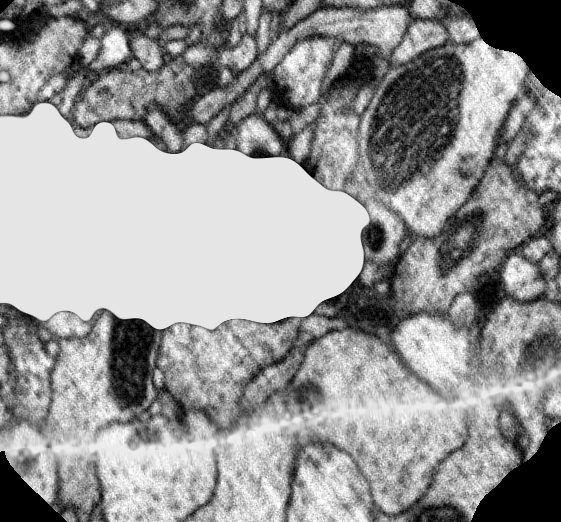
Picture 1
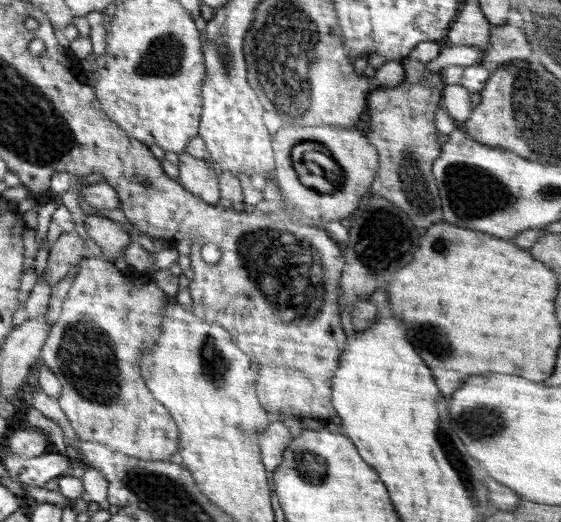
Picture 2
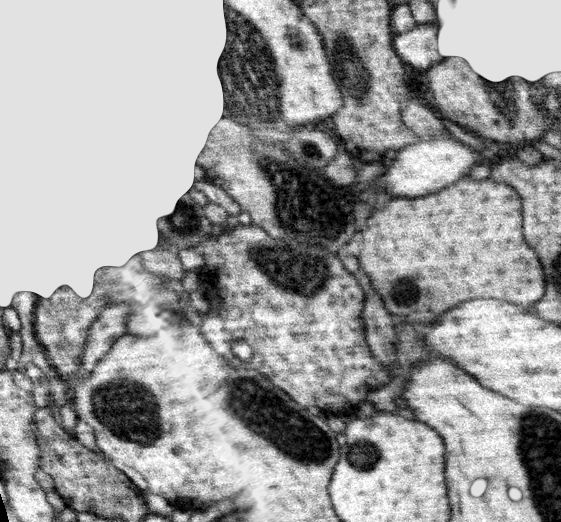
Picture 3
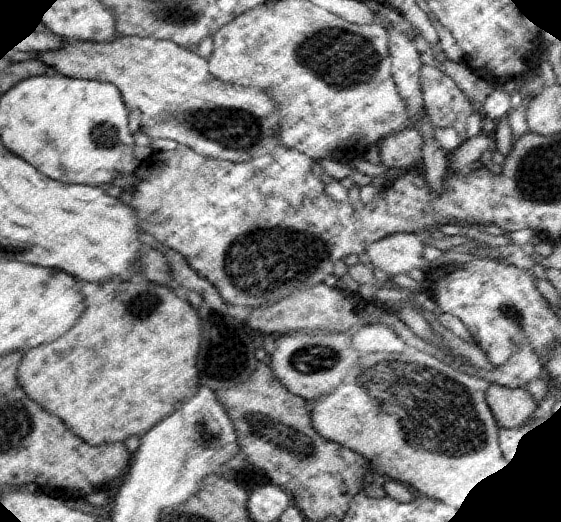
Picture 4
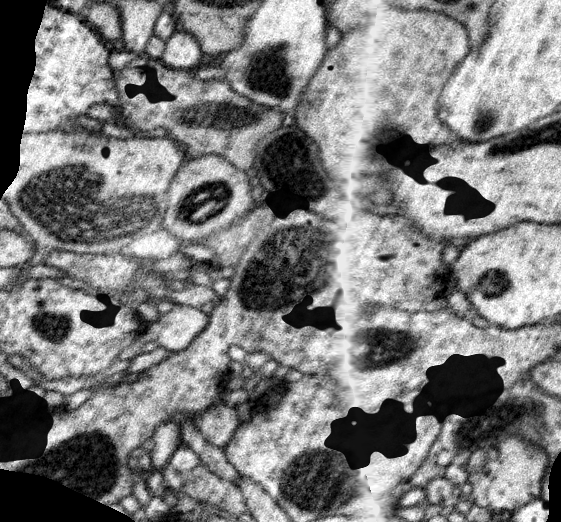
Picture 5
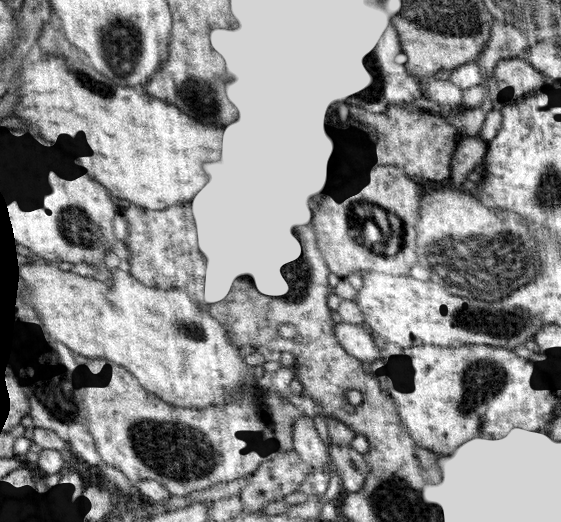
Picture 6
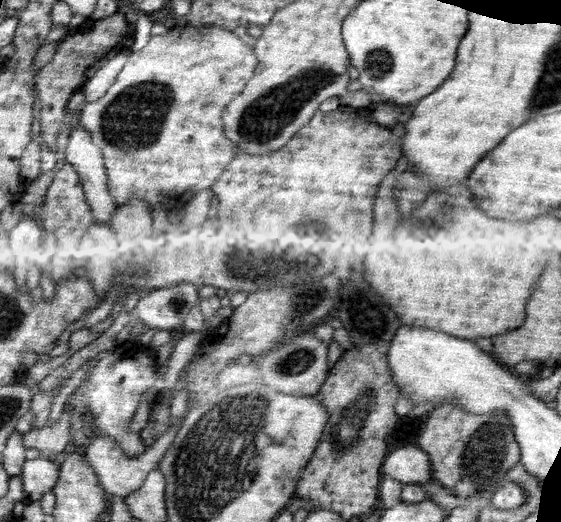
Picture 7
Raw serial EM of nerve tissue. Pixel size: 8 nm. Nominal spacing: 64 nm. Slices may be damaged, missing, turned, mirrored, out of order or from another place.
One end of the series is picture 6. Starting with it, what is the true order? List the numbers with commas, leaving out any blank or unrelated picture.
6, 2, 5, 4, 7, 1, 3

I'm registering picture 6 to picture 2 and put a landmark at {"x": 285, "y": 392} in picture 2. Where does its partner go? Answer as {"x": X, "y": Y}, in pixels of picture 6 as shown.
{"x": 149, "y": 253}

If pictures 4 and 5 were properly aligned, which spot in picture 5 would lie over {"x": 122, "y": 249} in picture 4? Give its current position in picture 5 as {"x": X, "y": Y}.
{"x": 427, "y": 191}

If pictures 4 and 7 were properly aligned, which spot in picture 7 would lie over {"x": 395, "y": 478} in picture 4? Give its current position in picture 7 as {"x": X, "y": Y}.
{"x": 279, "y": 505}

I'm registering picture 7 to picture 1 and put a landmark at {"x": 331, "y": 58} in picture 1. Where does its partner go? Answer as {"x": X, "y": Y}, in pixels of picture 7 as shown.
{"x": 124, "y": 414}

